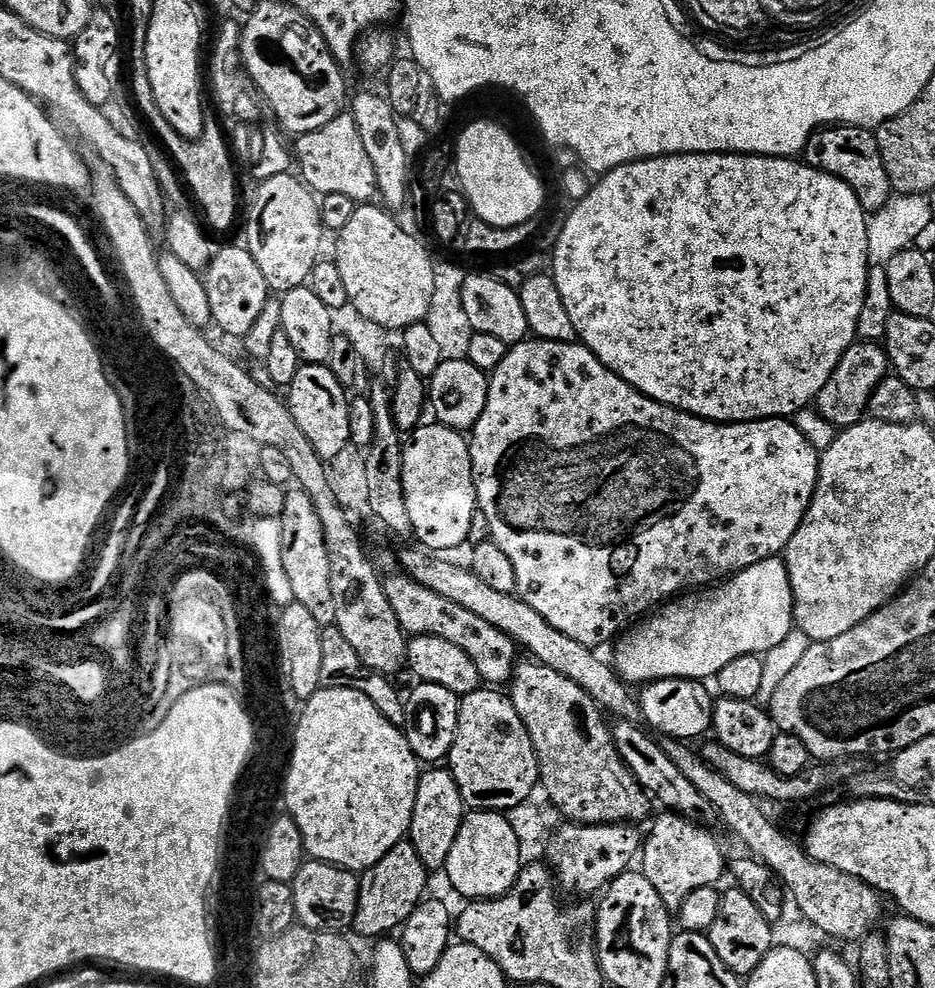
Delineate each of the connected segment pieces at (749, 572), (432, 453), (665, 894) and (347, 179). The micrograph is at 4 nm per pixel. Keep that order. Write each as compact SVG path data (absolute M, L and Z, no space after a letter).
M780 558L763 560L715 586L692 590L679 598L669 599L659 610L633 623L615 641L614 669L621 680L632 686L651 684L653 680L704 682L707 676L708 679L714 678L718 670L722 670L726 662L734 662L734 658L765 654L771 648L778 647L791 632L794 632L794 601L792 587L788 582L788 567Z
M425 423L407 437L403 445L401 482L406 511L410 516L411 535L420 539L425 549L436 554L448 554L451 548L460 548L467 542L474 527L474 521L468 516L472 450L461 433L442 423L431 423Z
M662 812L656 822L653 824L649 836L645 837L640 852L642 866L640 866L641 875L645 876L654 890L658 891L663 904L671 912L678 912L683 901L694 890L700 887L709 887L718 884L723 872L726 872L726 860L722 850L714 838L713 834L700 827L699 823L685 819L679 813Z
M350 114L335 116L326 126L295 141L294 160L300 163L299 175L313 193L321 197L330 194L342 194L355 202L368 202L377 195L374 166L362 146L355 120Z

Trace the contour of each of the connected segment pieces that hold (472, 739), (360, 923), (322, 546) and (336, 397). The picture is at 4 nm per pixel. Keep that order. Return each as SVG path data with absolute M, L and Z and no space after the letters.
M477 690L463 697L460 702L460 713L458 714L458 730L454 738L454 746L448 751L446 768L451 772L454 782L465 805L472 810L483 810L486 812L498 812L504 814L508 809L525 802L530 790L538 782L538 765L536 762L536 751L532 745L530 734L518 714L518 710L512 705L511 699L504 696L503 691L488 690L484 692Z
M411 842L395 844L373 868L365 868L359 877L360 893L351 927L356 928L358 935L373 938L395 933L425 899L429 875L430 871Z
M302 490L289 491L285 495L285 505L278 517L281 530L282 570L290 580L293 598L310 610L318 624L327 625L330 620L332 599L328 589L328 555L322 526L314 510L314 502Z
M307 363L298 368L286 393L286 403L302 434L306 434L321 460L333 461L350 444L349 393L339 384L328 366Z

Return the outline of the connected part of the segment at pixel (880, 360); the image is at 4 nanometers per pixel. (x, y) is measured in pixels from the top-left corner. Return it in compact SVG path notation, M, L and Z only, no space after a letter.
M854 342L844 352L834 374L826 382L823 390L816 395L814 408L822 419L828 420L837 429L849 428L860 423L868 411L868 399L874 390L889 375L890 361L887 351L876 342Z

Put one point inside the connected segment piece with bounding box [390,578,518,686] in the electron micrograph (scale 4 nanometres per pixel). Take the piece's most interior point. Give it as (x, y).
(420, 612)

